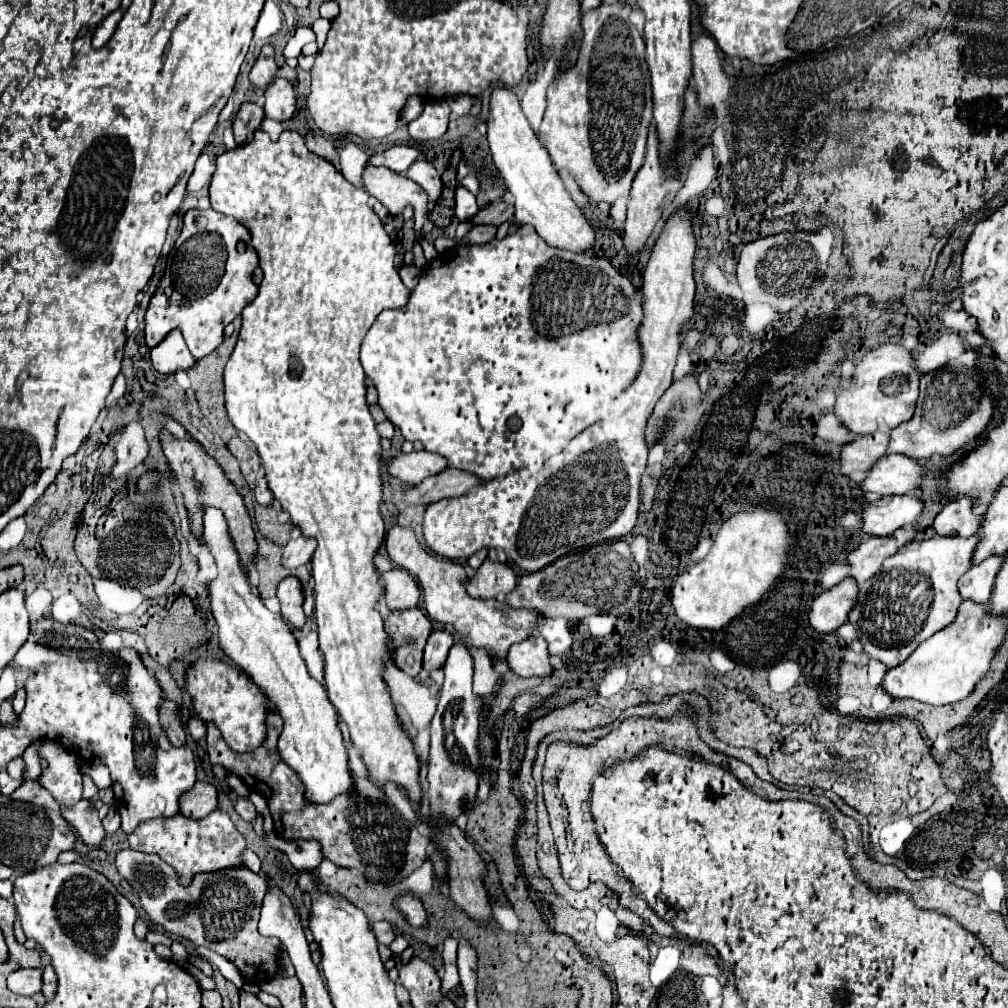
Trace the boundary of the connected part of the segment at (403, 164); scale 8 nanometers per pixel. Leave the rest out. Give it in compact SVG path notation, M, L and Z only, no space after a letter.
M393 146L387 148L385 152L375 152L369 158L369 166L385 166L397 174L403 174L419 156L421 152L413 146Z

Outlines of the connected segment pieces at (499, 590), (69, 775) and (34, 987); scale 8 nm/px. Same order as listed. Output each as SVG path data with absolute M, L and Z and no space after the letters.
M485 560L477 570L475 578L469 578L467 592L473 598L481 598L481 600L489 600L489 598L503 600L509 592L515 590L515 586L517 586L517 576L509 564Z
M42 740L38 746L39 758L49 762L49 768L41 772L39 780L53 794L63 808L71 808L81 800L81 770L77 766L77 754L67 750L59 742Z
M35 968L35 970L17 970L17 972L13 972L7 978L7 986L15 994L33 996L33 994L41 992L41 986L43 986L43 970L41 968Z

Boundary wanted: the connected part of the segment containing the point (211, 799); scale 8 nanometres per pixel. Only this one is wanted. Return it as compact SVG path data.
M197 782L187 794L183 794L181 814L187 818L205 818L219 808L217 790L209 782Z

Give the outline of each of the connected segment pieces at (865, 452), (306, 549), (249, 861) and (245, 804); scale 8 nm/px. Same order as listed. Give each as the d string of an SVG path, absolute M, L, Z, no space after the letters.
M887 432L855 438L841 450L841 472L847 474L855 484L861 484L869 474L867 470L871 470L871 466L875 466L875 462L887 454L887 446Z
M299 536L297 540L291 540L285 544L281 564L285 568L299 568L311 560L313 550L315 550L315 542L311 542L311 538Z
M245 849L242 853L243 863L253 872L260 872L261 861L256 853L250 849Z
M237 798L237 802L235 802L235 810L237 810L237 814L239 814L243 820L247 820L249 824L253 824L255 818L257 818L257 810L255 810L255 806L251 804L251 800Z

